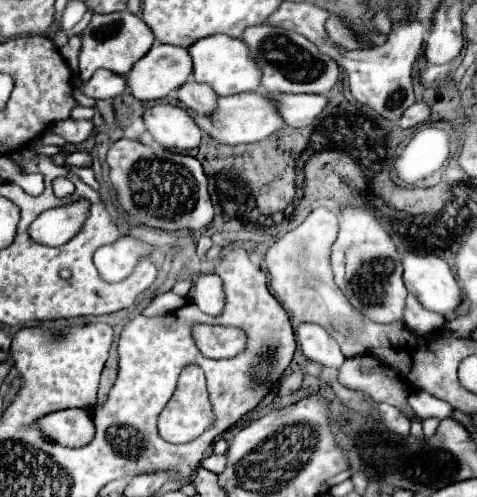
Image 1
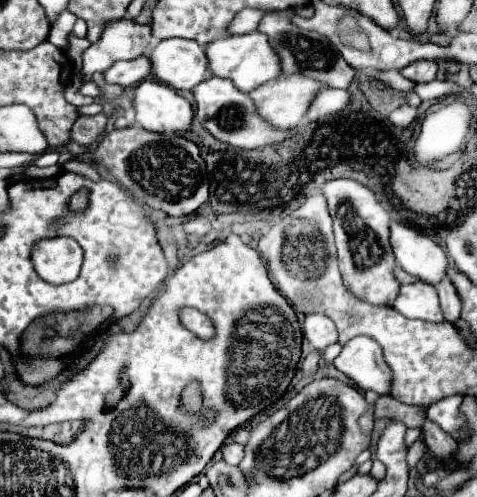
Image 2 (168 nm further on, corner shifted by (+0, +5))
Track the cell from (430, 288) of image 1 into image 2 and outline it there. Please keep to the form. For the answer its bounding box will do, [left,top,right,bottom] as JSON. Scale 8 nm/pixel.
[391,222,449,284]

